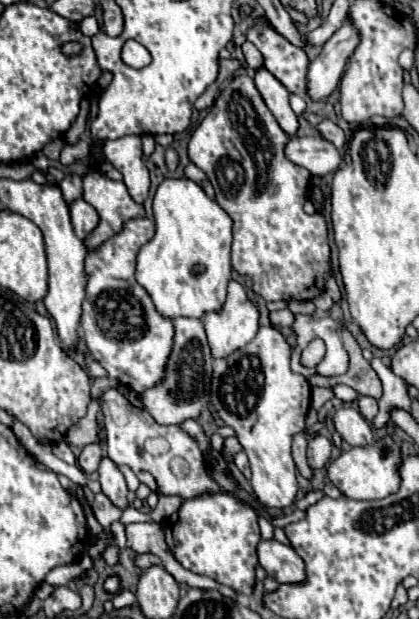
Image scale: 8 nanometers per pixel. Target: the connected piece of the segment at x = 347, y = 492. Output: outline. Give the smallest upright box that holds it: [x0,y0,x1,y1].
[328,438,402,500]

